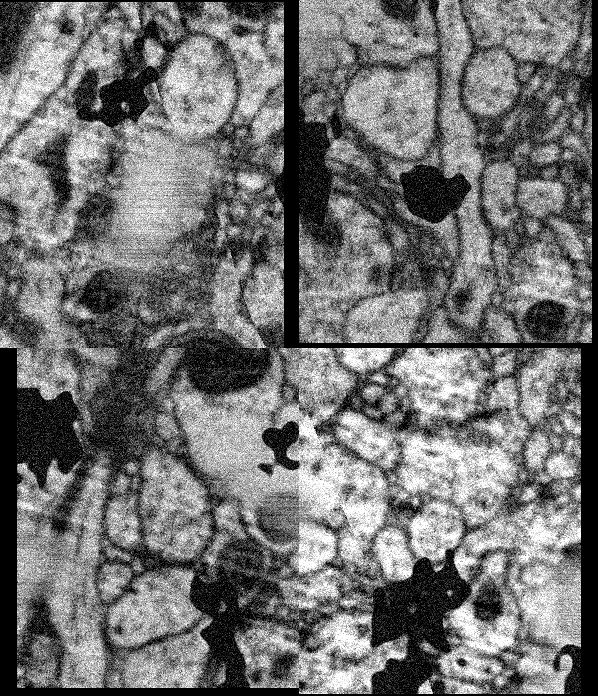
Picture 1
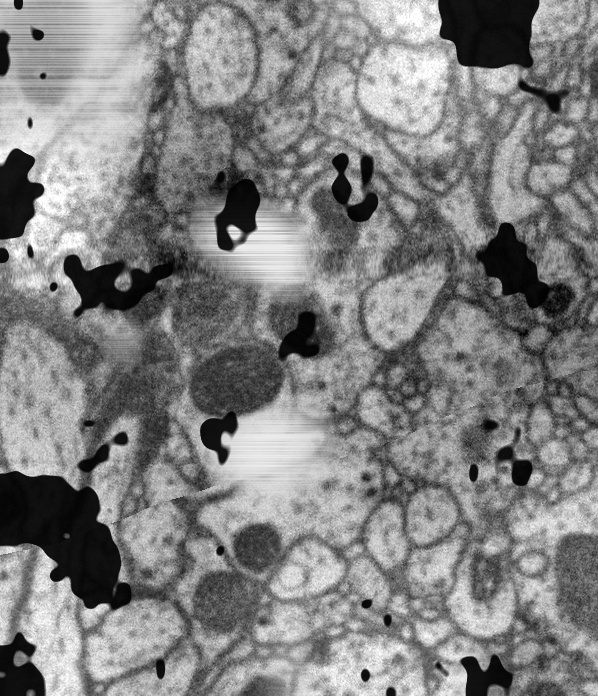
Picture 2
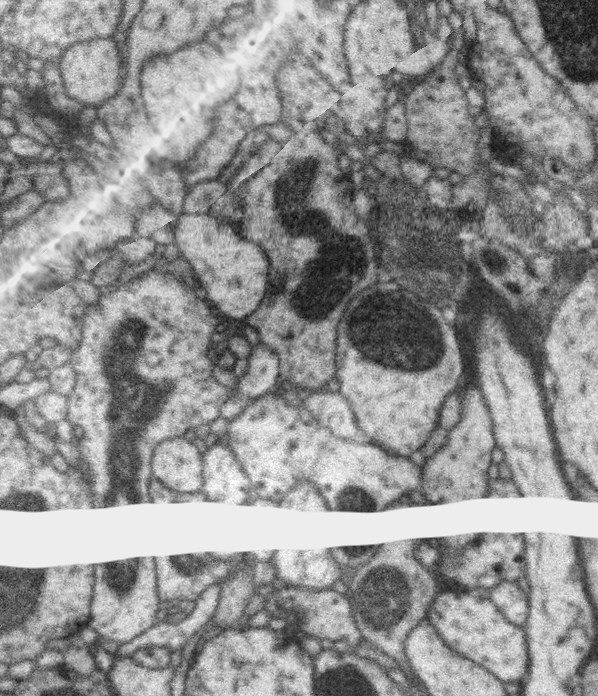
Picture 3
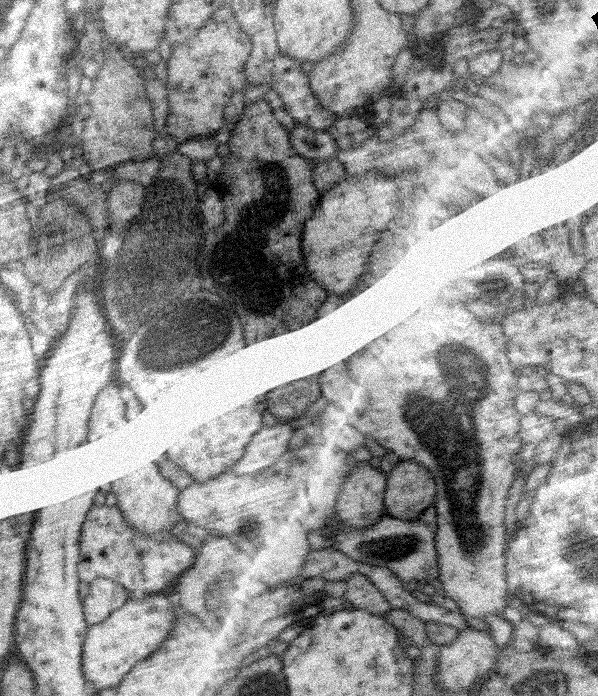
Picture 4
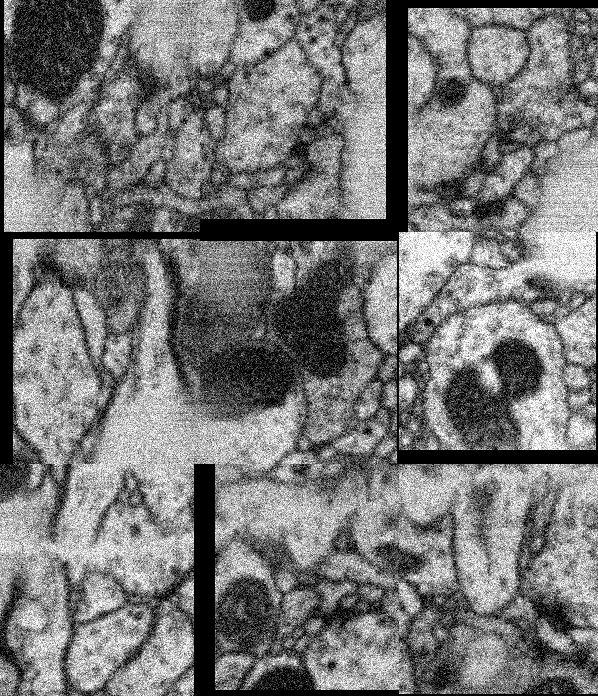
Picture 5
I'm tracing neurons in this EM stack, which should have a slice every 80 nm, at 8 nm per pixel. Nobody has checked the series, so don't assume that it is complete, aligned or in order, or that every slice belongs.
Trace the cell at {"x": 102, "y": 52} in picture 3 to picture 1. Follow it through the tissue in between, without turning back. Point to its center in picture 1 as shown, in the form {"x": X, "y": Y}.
{"x": 489, "y": 87}

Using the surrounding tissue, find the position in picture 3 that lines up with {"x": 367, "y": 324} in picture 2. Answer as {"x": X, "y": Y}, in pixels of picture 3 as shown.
{"x": 268, "y": 290}

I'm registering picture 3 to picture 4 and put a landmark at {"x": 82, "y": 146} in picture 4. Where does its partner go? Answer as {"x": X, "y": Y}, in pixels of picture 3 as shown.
{"x": 479, "y": 148}

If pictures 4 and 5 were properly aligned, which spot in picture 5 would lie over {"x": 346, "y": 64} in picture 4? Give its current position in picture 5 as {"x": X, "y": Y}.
{"x": 435, "y": 135}

